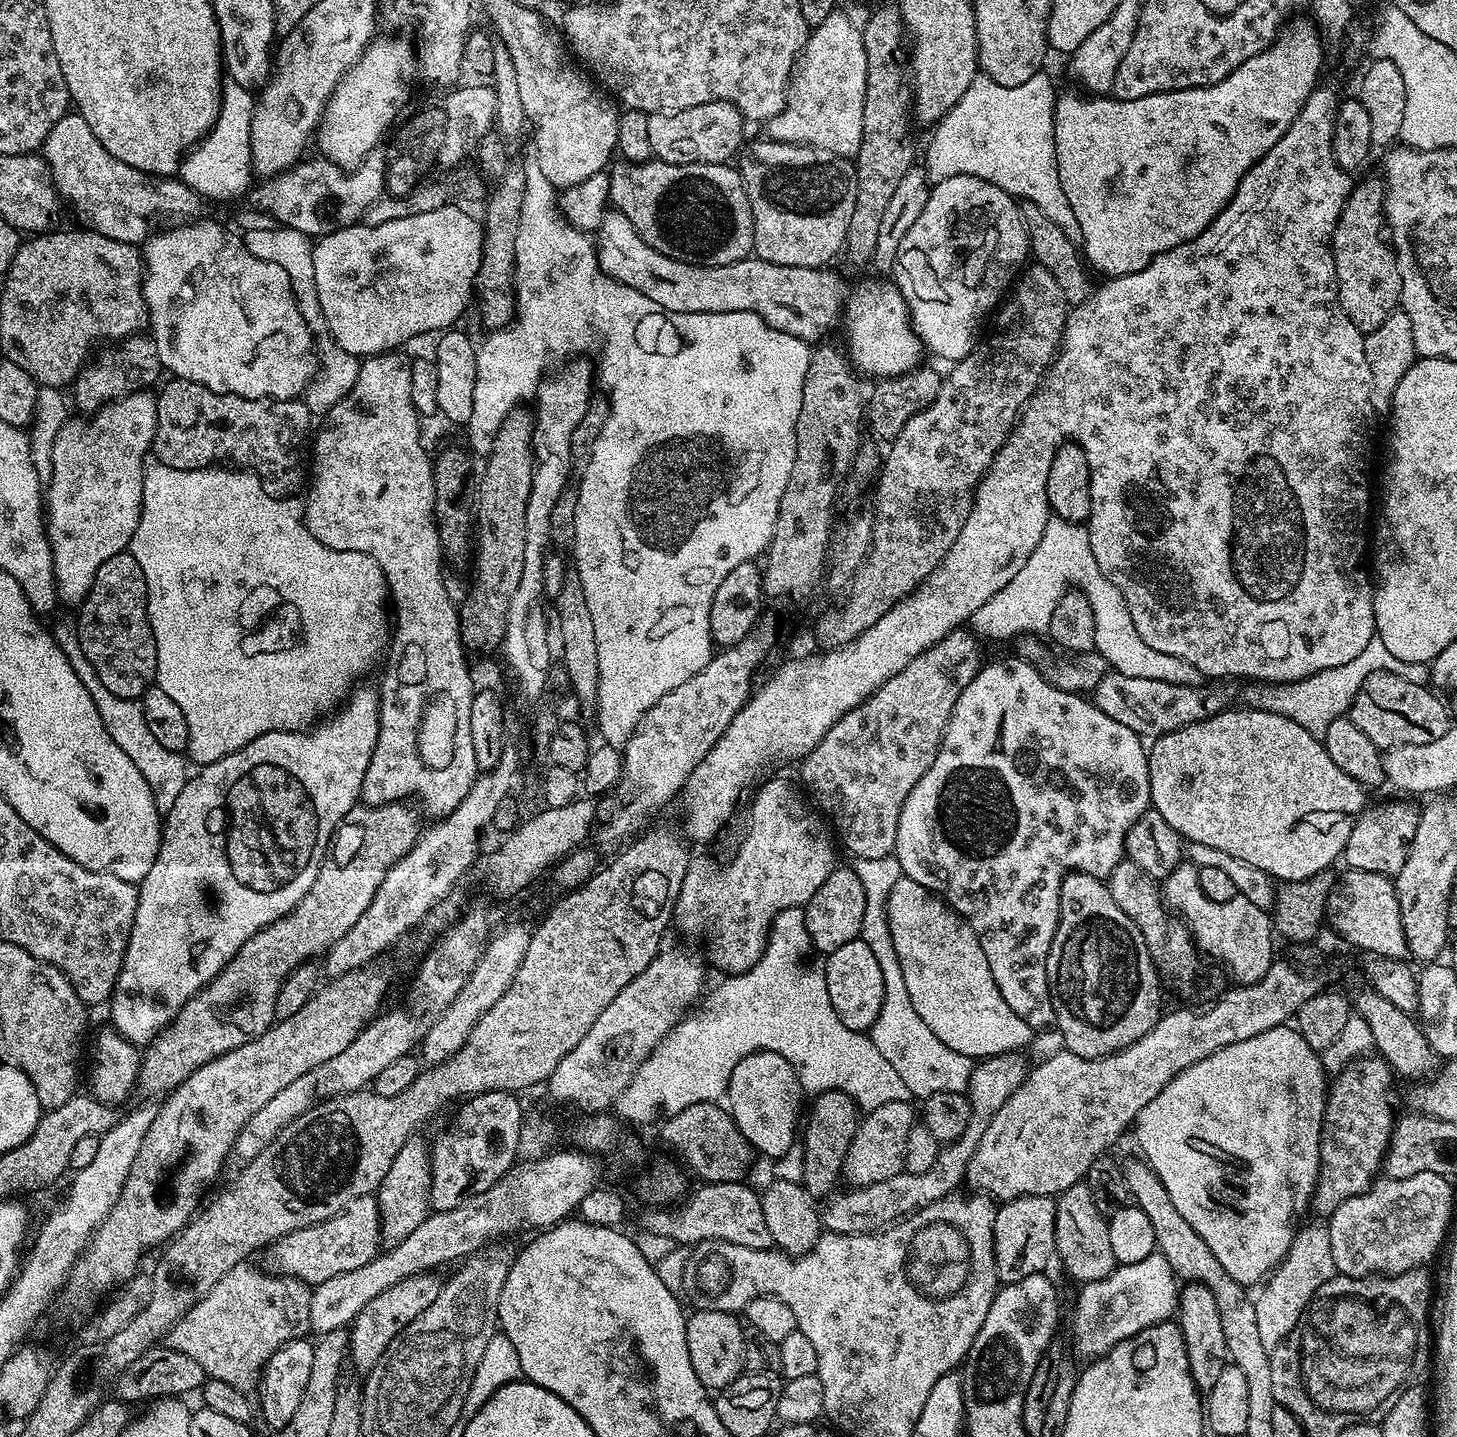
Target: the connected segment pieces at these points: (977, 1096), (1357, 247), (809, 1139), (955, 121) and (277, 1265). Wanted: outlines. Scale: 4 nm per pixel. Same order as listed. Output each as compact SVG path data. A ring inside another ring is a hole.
M1019 1051L1003 1052L997 1056L981 1059L973 1067L966 1093L972 1107L970 1122L957 1140L952 1140L941 1147L934 1166L930 1166L926 1174L910 1174L902 1171L894 1178L886 1178L886 1182L856 1186L851 1190L844 1190L848 1191L844 1193L841 1191L831 1201L833 1204L828 1209L823 1209L823 1227L827 1231L847 1236L861 1236L863 1232L879 1232L888 1225L912 1215L919 1208L930 1206L942 1197L955 1193L959 1189L956 1187L960 1183L962 1185L965 1183L970 1158L974 1158L974 1150L978 1150L978 1142L982 1142L982 1134L986 1134L990 1118L994 1118L994 1114L1002 1110L1006 1098L1010 1098L1010 1094L1014 1094L1014 1090L1018 1090L1018 1086L1022 1086L1022 1082L1028 1077L1030 1064L1020 1056L1023 1055Z
M1368 176L1364 181L1353 187L1348 200L1344 203L1342 214L1336 223L1336 229L1332 235L1332 257L1336 267L1336 281L1338 282L1338 298L1342 310L1358 326L1358 330L1365 334L1378 330L1382 322L1391 312L1397 311L1402 294L1402 274L1396 265L1396 253L1390 247L1389 241L1380 237L1380 231L1385 231L1386 220L1384 217L1384 197L1386 189L1383 179Z
M842 1092L822 1093L811 1102L813 1102L812 1109L809 1112L807 1109L806 1123L802 1128L802 1144L804 1140L802 1183L813 1198L828 1195L831 1197L837 1191L836 1183L839 1185L842 1180L846 1150L856 1133L858 1107L851 1097ZM807 1120L808 1125L806 1125Z
M1041 70L1034 78L1022 82L1022 86L1002 86L989 76L977 74L970 82L970 90L958 98L956 105L935 125L932 141L928 144L927 179L939 182L955 176L977 176L986 182L996 184L1014 198L1034 202L1055 224L1070 238L1070 242L1079 245L1082 230L1078 230L1078 218L1062 194L1062 182L1058 178L1058 162L1054 150L1054 110L1058 89L1052 85L1047 71Z
M370 1195L354 1198L351 1206L337 1216L278 1238L268 1245L263 1256L268 1263L267 1271L277 1276L294 1276L303 1284L315 1286L326 1282L326 1278L334 1278L334 1274L346 1274L346 1270L366 1266L381 1248L380 1207L375 1195Z

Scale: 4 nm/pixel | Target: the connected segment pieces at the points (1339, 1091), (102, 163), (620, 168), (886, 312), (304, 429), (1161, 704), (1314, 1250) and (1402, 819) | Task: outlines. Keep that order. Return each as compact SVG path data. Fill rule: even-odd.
M1360 1058L1335 1073L1333 1082L1326 1092L1324 1101L1324 1121L1320 1131L1320 1169L1316 1178L1316 1190L1312 1194L1311 1211L1327 1218L1342 1202L1360 1195L1372 1187L1381 1171L1384 1155L1388 1153L1388 1143L1392 1141L1394 1115L1392 1116L1391 1065L1384 1059Z
M66 114L44 140L42 155L52 170L52 180L61 197L72 199L72 208L81 225L114 238L114 242L143 245L153 235L155 220L175 226L192 222L201 215L202 197L179 178L150 176L134 166L126 166L86 126L86 118ZM200 212L200 213L199 213Z
M655 158L647 160L645 164L619 163L613 163L610 168L611 207L626 214L632 229L646 243L654 246L654 250L675 260L702 266L726 266L730 262L749 259L753 251L752 211L740 173L731 163L671 164Z
M862 281L844 304L844 332L848 335L846 351L853 369L865 377L887 378L921 367L920 355L925 355L926 349L912 327L908 304L895 283Z
M189 380L169 381L156 396L156 437L152 440L152 452L159 463L175 468L207 468L229 461L237 469L255 472L264 489L271 496L281 498L295 497L299 493L296 491L305 487L314 417L303 399L255 400L215 392Z
M1109 670L1102 682L1098 682L1098 686L1090 693L1090 700L1115 723L1122 723L1141 738L1155 738L1170 734L1174 730L1182 730L1182 726L1190 726L1194 722L1202 722L1216 716L1233 703L1229 690L1220 685L1223 683L1209 684L1212 685L1204 688L1205 686L1200 684L1175 684L1169 680L1154 678L1130 678L1130 674Z
M1320 1218L1316 1220L1304 1228L1302 1226L1293 1235L1290 1250L1259 1289L1260 1294L1255 1297L1258 1335L1268 1353L1289 1336L1313 1294L1337 1273L1327 1223Z
M1396 798L1393 804L1376 804L1365 807L1356 817L1354 830L1350 830L1350 838L1346 838L1346 846L1342 857L1349 869L1374 871L1391 878L1396 877L1398 870L1406 862L1406 854L1410 854L1410 842L1414 842L1414 830L1418 830L1420 808L1407 804L1407 799Z

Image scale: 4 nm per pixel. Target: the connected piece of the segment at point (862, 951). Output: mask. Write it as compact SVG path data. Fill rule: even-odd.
M857 938L846 942L846 946L838 946L838 950L827 953L824 966L830 1002L833 1003L843 1025L862 1033L875 1029L878 1010L882 1010L884 991L882 969L878 966L878 958L874 958L874 950L870 950L863 938Z

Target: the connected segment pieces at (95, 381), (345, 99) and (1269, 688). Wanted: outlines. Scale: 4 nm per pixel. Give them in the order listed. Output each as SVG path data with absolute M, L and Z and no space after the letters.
M148 334L129 336L128 339L119 341L113 352L104 356L104 364L89 363L80 369L74 383L71 385L70 400L75 411L80 414L94 414L99 408L103 408L110 400L119 400L130 392L151 389L152 383L162 373L162 365L158 358L156 341Z
M382 36L372 40L354 67L336 85L314 133L319 155L345 170L360 167L370 150L383 141L380 139L384 131L393 127L392 119L408 100L408 79L412 72L414 76L413 45L392 36Z
M1378 638L1366 642L1366 650L1358 654L1358 658L1346 662L1346 666L1334 666L1330 670L1322 670L1318 674L1308 676L1304 680L1296 680L1293 684L1252 684L1244 692L1243 703L1249 708L1266 710L1274 714L1282 714L1282 718L1290 718L1298 722L1298 726L1306 726L1310 734L1323 737L1330 730L1330 722L1334 718L1345 715L1352 707L1352 699L1358 694L1362 682L1372 672L1393 672L1406 682L1427 685L1430 680L1430 668L1422 662L1402 662L1402 658L1390 654L1386 645Z

